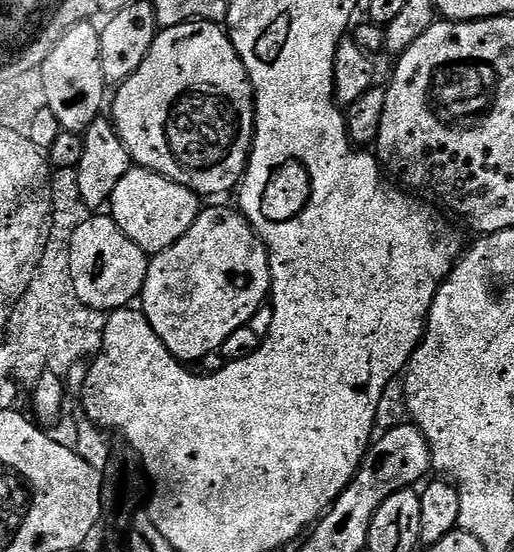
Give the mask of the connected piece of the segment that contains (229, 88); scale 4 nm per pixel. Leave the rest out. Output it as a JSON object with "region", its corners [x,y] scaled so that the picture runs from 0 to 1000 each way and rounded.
{"region":[[[379,38],[375,42],[352,42],[340,49],[317,49],[309,54],[307,63],[296,74],[296,89],[288,89],[288,103],[280,103],[280,118],[272,118],[272,125],[265,125],[265,132],[257,132],[257,139],[249,139],[239,150],[228,152],[224,168],[218,172],[218,187],[222,179],[222,203],[218,203],[218,214],[222,219],[222,230],[233,241],[233,248],[241,255],[241,263],[249,270],[255,290],[270,303],[284,303],[292,310],[302,310],[307,317],[327,321],[335,328],[342,328],[350,335],[360,339],[372,339],[375,346],[387,357],[403,357],[401,353],[440,353],[457,344],[463,333],[471,330],[471,317],[479,310],[479,301],[486,295],[486,274],[494,268],[494,156],[486,145],[486,134],[475,125],[475,111],[467,111],[467,96],[459,96],[459,89],[451,82],[446,62],[426,43],[411,42],[407,38]]]}

